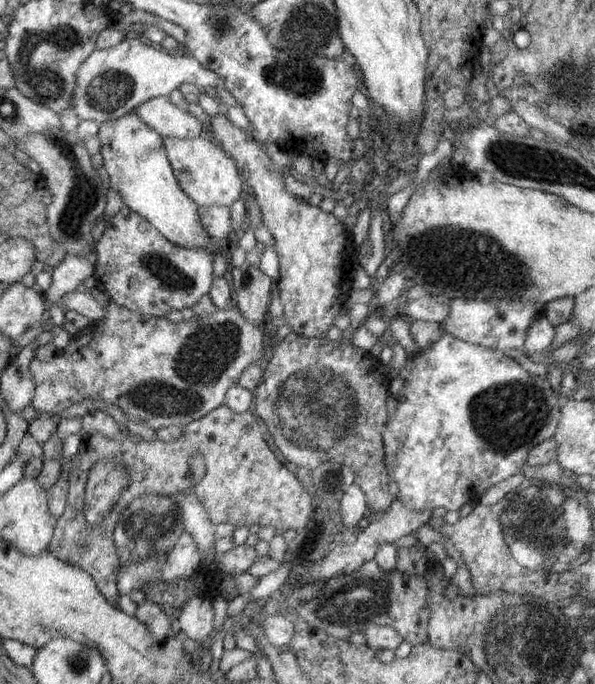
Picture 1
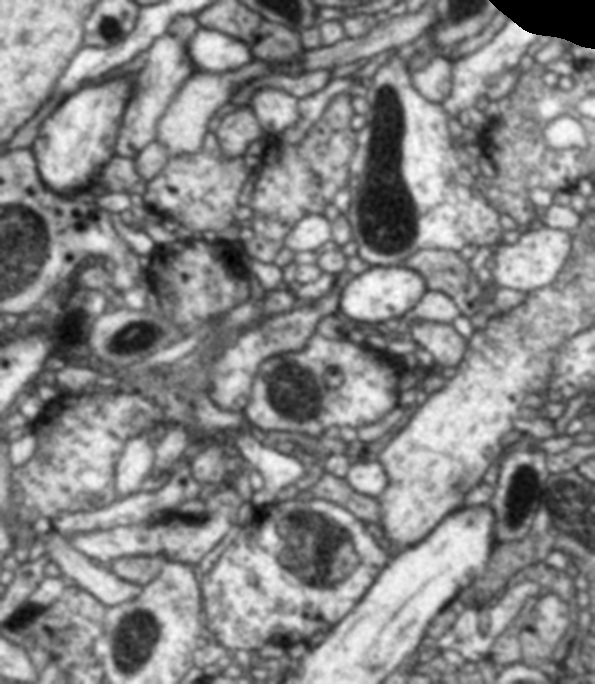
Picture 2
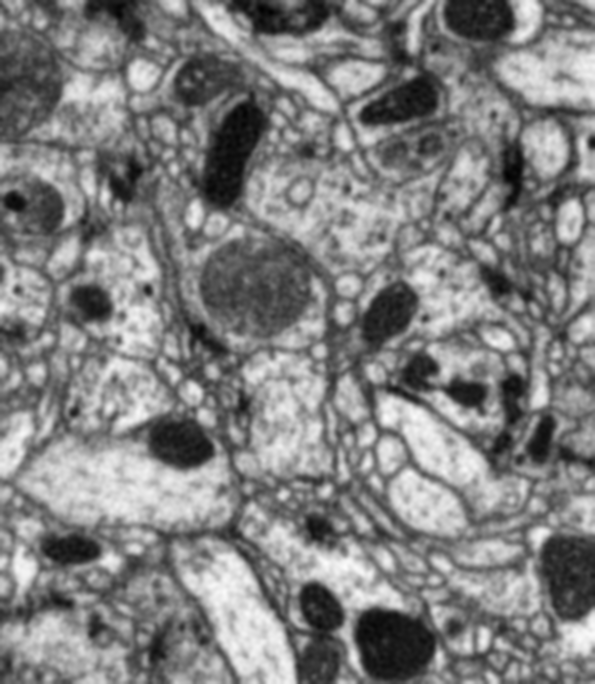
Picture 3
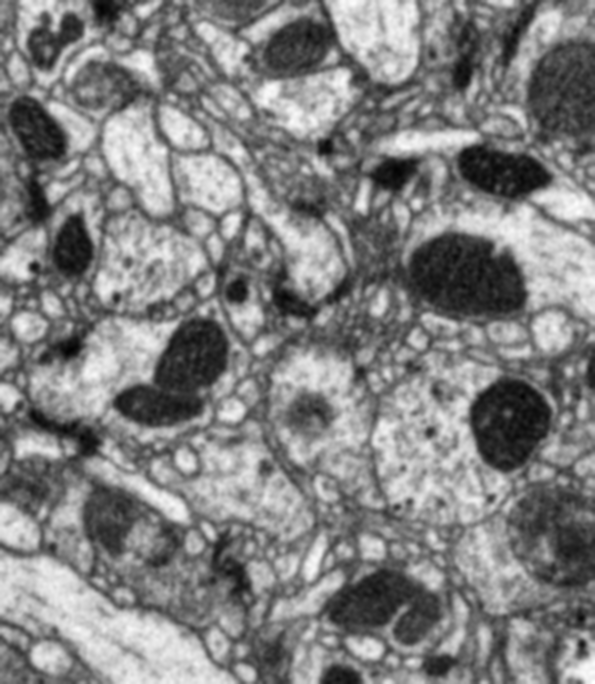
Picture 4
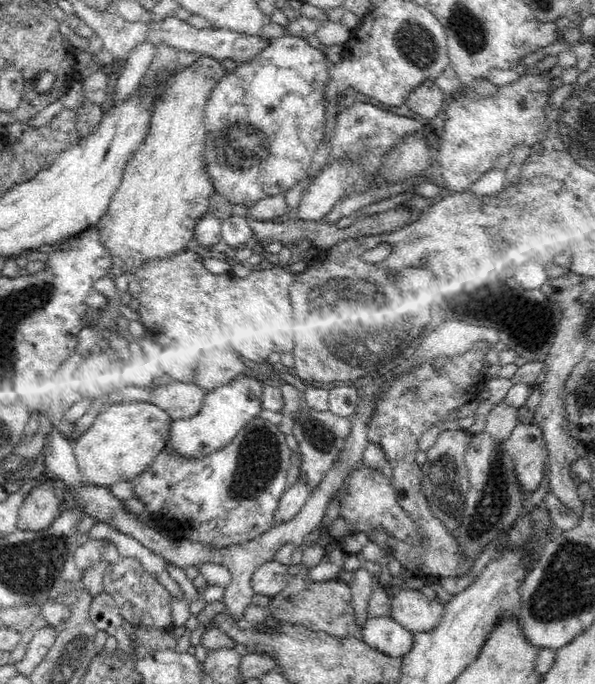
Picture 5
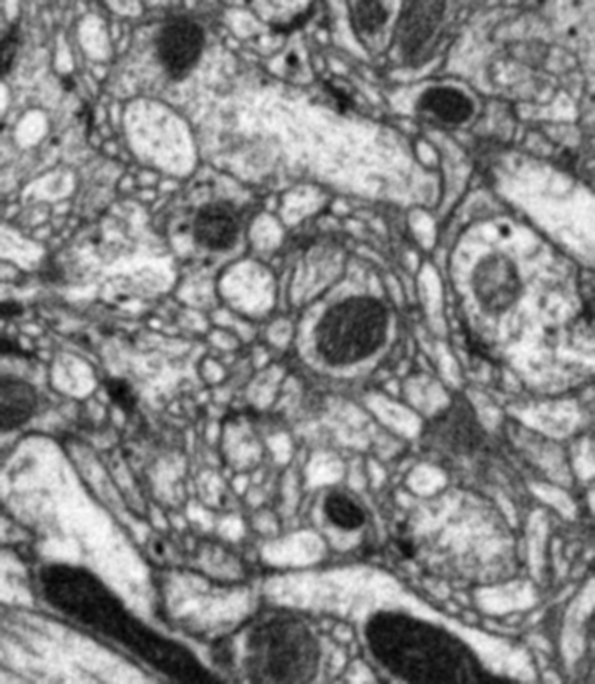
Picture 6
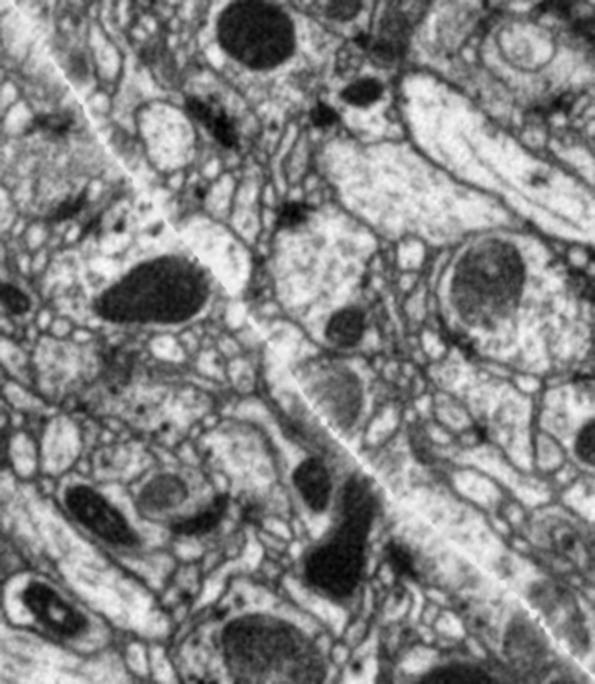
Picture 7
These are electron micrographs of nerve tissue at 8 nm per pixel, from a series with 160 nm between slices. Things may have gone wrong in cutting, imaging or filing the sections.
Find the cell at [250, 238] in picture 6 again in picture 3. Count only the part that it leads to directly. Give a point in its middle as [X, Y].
[388, 450]

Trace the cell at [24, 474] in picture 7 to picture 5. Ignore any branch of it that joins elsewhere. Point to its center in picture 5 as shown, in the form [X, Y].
[385, 633]

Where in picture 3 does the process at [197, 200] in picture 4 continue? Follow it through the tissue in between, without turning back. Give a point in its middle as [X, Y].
[421, 505]

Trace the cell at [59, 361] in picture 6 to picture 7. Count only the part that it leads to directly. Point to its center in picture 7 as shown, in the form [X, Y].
[60, 445]

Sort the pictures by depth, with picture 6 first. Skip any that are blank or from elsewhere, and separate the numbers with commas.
6, 2, 7, 5, 3, 1, 4

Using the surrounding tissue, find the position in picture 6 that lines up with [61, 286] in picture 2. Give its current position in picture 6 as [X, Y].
[292, 585]

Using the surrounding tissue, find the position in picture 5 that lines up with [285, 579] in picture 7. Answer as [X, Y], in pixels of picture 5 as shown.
[533, 361]

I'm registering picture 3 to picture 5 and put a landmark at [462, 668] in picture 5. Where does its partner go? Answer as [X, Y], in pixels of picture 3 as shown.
[588, 117]

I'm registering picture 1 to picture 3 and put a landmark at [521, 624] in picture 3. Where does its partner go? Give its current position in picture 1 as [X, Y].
[116, 33]

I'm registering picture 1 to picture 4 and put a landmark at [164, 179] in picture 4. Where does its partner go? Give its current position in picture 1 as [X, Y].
[163, 180]

